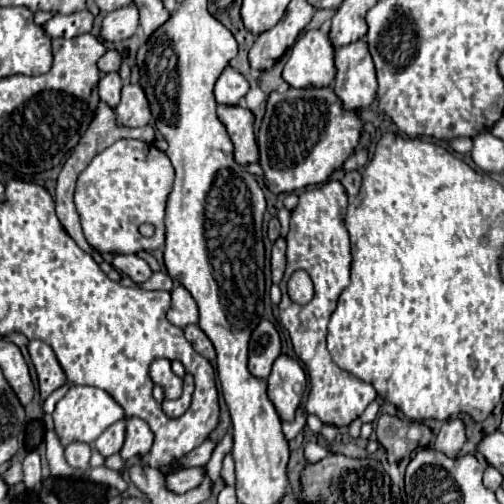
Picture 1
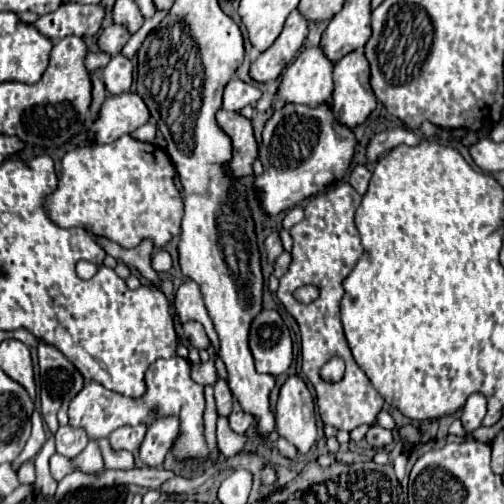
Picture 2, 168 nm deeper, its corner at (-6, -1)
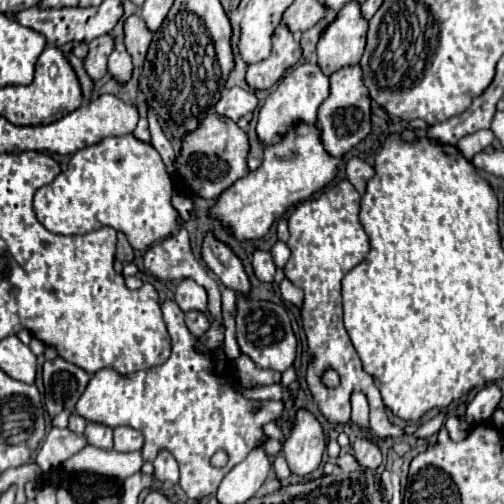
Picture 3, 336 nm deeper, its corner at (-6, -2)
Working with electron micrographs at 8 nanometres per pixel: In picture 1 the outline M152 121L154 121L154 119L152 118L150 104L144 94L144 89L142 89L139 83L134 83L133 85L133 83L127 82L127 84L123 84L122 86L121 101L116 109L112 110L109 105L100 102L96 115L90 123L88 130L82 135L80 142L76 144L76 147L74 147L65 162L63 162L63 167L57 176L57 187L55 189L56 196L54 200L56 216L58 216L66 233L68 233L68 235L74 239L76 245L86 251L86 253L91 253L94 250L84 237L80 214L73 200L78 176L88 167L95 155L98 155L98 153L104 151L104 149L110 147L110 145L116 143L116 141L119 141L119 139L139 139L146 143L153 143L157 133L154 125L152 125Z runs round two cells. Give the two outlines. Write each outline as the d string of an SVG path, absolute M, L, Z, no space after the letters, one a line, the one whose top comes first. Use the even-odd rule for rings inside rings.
M139 83L123 84L121 101L114 109L114 113L119 124L127 127L143 127L154 121L150 104Z
M100 102L96 115L90 123L88 130L84 133L84 135L82 135L80 142L76 144L76 147L74 147L65 162L63 162L63 167L57 176L57 187L55 189L56 196L54 200L56 216L58 216L58 219L66 233L68 233L68 235L74 239L76 245L78 245L80 249L86 251L86 253L91 253L94 250L84 237L81 227L80 214L78 213L73 200L78 176L80 176L80 173L88 167L90 161L94 159L95 155L98 155L98 153L104 151L104 149L110 147L110 145L116 143L116 141L119 141L119 139L139 139L146 143L153 143L156 135L157 133L152 123L149 123L149 125L143 125L143 127L127 127L119 124L114 110L112 110L106 103Z

